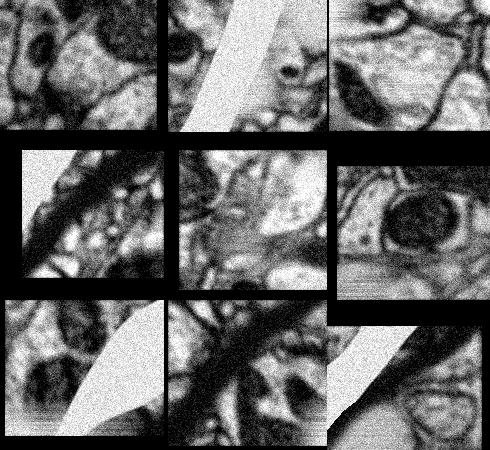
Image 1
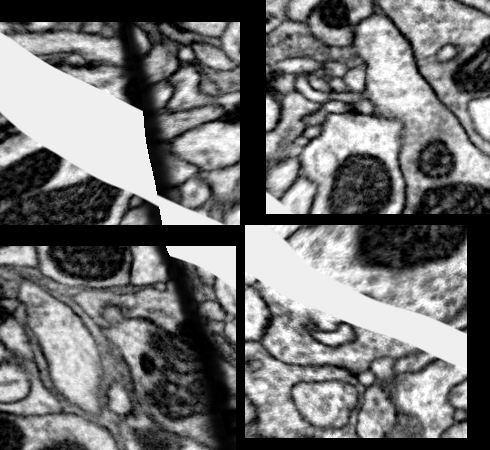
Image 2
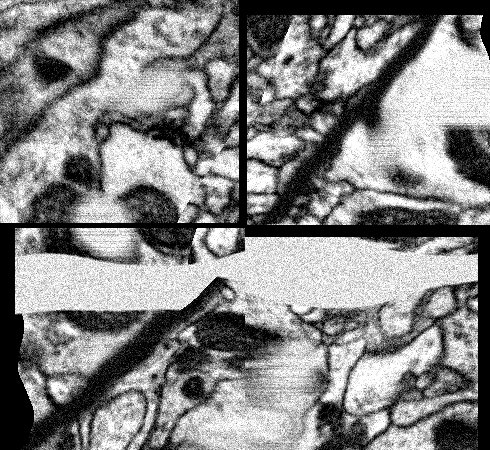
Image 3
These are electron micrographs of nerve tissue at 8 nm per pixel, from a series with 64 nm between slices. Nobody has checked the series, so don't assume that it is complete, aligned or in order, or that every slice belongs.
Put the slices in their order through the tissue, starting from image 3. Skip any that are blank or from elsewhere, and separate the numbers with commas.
3, 2, 1

